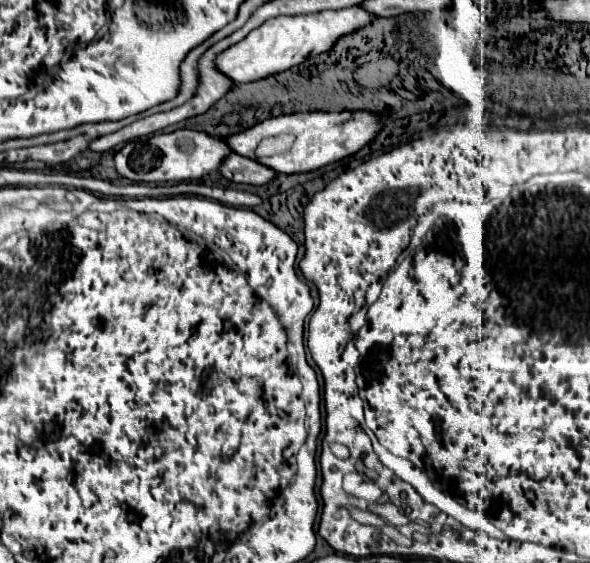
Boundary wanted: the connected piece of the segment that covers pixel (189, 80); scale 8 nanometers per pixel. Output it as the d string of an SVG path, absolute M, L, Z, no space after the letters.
M191 52L191 54L185 58L185 64L181 64L181 78L183 78L183 80L181 80L181 92L179 92L179 96L173 98L173 100L169 100L169 102L165 102L165 104L159 104L157 108L151 108L149 114L153 114L153 112L167 112L167 110L171 110L171 108L177 108L177 106L189 102L189 100L195 96L197 86L199 86L199 74L197 74L199 68L197 68L197 62L199 62L201 56L203 56L203 54Z

